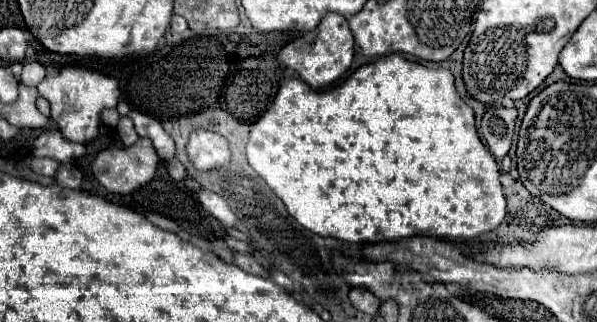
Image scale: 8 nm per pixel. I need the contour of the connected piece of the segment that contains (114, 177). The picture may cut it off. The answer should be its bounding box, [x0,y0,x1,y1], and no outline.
[91,138,159,194]

